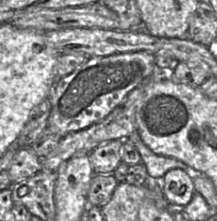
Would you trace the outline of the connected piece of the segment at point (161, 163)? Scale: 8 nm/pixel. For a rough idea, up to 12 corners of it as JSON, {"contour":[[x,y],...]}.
{"contour":[[137,132],[130,140],[151,180],[161,182],[174,168],[190,171],[180,160],[155,154]]}

